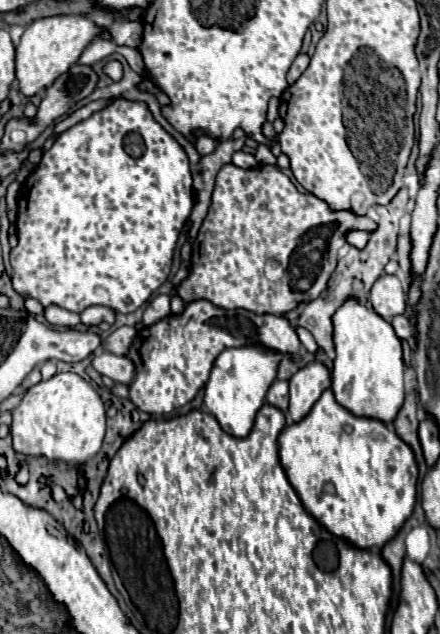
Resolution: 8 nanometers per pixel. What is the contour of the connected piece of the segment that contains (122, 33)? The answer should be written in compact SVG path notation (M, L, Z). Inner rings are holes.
M113 21L105 29L109 31L111 41L115 41L117 45L139 47L139 43L141 43L143 25L139 21Z

